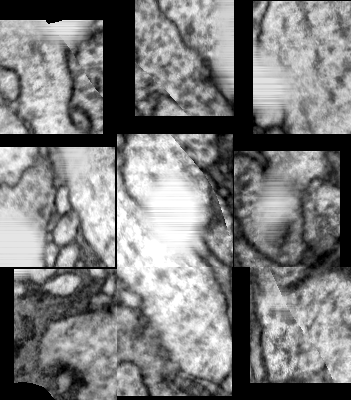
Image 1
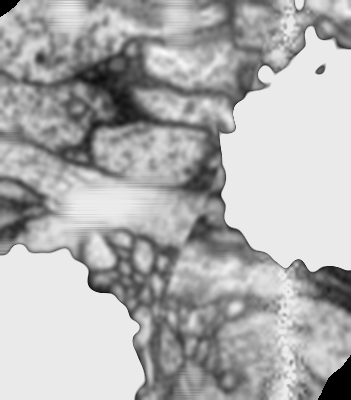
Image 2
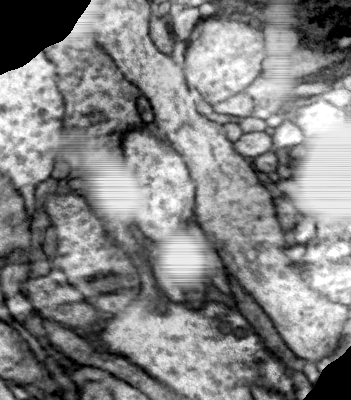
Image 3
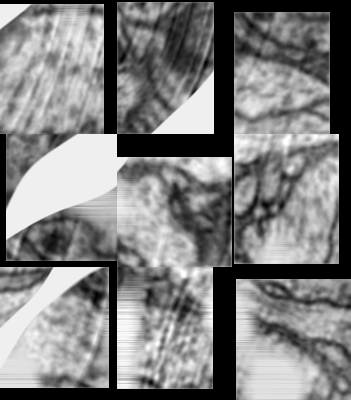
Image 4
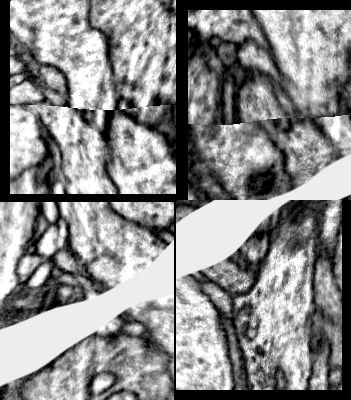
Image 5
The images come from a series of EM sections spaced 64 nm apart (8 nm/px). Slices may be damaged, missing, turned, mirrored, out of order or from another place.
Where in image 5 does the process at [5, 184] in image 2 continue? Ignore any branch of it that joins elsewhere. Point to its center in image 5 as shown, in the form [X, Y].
[53, 78]

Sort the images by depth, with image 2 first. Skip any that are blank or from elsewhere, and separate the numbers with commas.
2, 3, 5, 1, 4

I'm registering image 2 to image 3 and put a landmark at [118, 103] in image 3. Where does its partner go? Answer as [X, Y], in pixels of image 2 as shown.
[68, 132]

